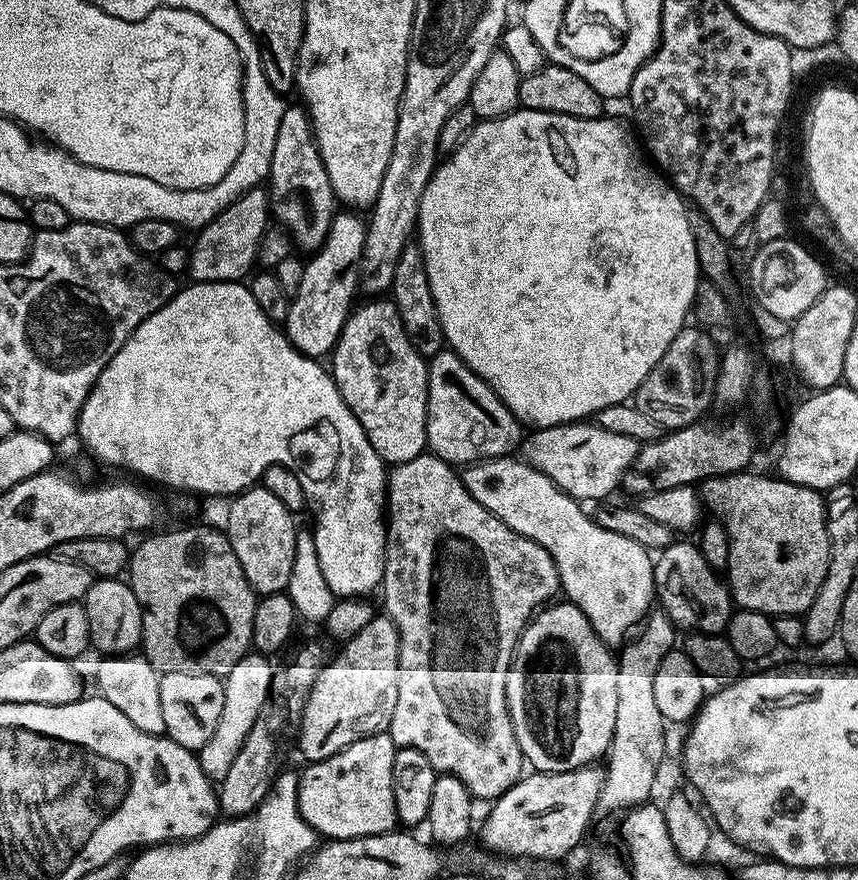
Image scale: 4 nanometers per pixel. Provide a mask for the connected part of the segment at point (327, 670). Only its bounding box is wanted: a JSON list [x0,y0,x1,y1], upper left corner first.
[300,614,400,761]

